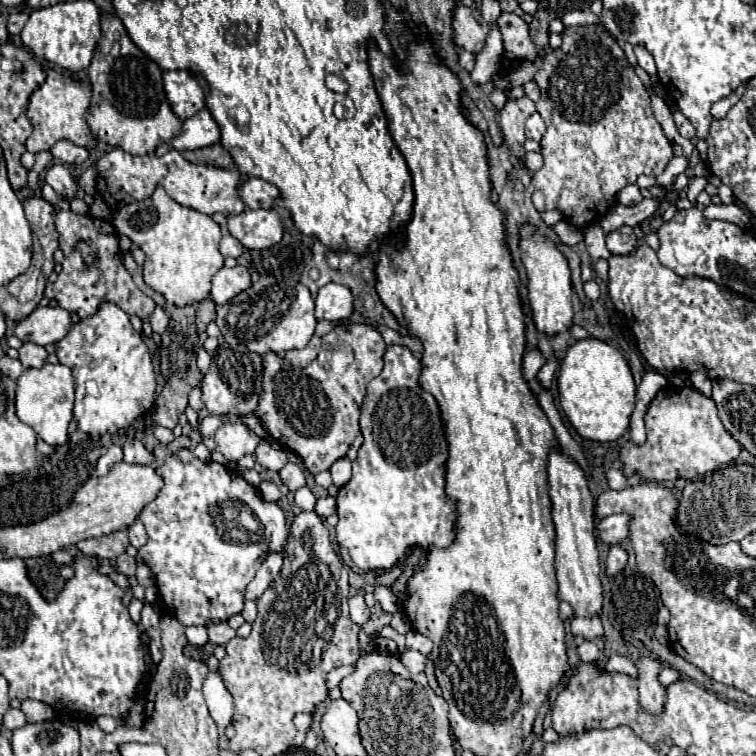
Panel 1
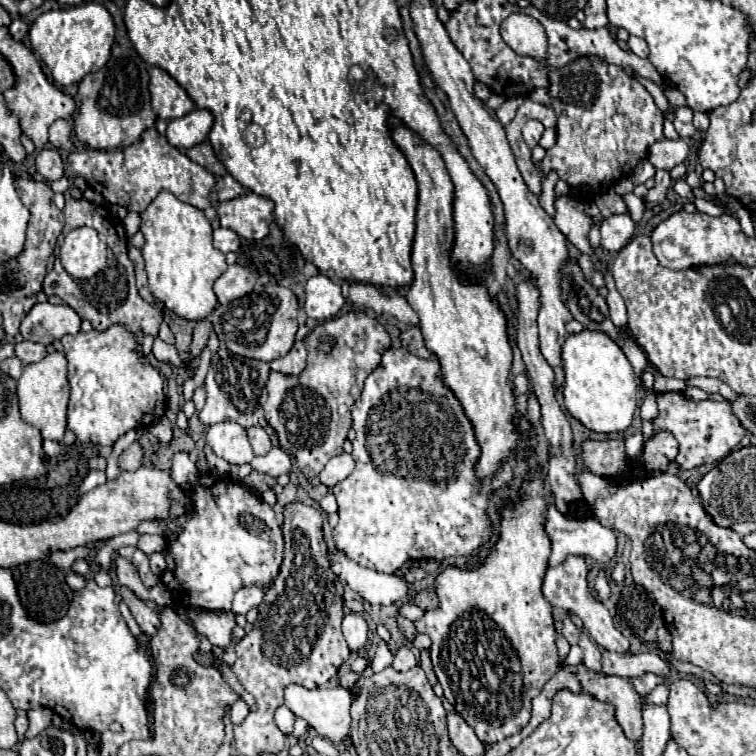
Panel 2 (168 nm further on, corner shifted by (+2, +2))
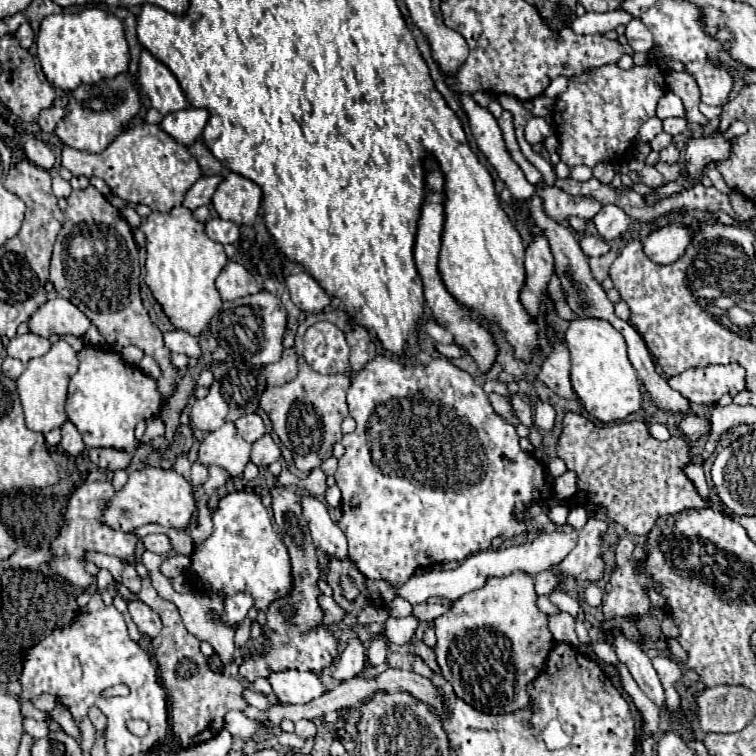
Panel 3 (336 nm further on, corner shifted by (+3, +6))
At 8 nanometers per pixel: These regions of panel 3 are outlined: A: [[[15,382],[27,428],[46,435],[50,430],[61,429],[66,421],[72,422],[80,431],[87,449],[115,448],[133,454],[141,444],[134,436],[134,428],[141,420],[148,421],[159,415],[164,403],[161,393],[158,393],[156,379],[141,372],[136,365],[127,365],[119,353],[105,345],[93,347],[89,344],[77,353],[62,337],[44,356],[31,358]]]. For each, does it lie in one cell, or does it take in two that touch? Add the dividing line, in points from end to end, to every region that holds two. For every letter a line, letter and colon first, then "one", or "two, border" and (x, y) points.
A: two, border (77, 353), (78, 366), (68, 380), (64, 403), (67, 420)

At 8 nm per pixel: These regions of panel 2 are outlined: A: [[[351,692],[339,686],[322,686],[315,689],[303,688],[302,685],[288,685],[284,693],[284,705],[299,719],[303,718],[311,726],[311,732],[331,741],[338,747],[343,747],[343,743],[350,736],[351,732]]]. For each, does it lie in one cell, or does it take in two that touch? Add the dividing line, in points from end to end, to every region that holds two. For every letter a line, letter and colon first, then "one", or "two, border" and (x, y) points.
A: one

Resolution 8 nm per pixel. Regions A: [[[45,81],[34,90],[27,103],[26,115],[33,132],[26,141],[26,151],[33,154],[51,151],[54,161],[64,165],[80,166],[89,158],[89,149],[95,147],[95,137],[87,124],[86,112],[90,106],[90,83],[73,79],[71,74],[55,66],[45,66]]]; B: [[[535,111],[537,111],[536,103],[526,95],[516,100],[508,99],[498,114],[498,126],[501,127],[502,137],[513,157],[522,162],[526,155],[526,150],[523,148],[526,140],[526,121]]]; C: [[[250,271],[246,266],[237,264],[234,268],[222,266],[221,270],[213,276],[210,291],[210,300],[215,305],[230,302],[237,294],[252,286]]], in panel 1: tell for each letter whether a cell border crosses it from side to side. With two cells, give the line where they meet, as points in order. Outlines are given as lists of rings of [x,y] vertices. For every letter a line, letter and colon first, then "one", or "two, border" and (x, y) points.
A: two, border (88, 149), (69, 139), (59, 138), (51, 146), (50, 150)
B: one
C: one

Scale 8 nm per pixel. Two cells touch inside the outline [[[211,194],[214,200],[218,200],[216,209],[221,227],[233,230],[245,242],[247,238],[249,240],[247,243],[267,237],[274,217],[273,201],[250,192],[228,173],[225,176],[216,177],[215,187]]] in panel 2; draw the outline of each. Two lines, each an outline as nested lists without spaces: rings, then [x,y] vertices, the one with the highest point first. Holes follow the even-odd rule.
[[[227,173],[225,176],[216,177],[215,187],[211,194],[214,200],[224,202],[246,196],[249,191],[242,184],[239,184],[231,174]]]
[[[248,192],[246,196],[218,202],[217,215],[221,227],[233,230],[247,243],[262,240],[270,232],[274,217],[273,201]]]

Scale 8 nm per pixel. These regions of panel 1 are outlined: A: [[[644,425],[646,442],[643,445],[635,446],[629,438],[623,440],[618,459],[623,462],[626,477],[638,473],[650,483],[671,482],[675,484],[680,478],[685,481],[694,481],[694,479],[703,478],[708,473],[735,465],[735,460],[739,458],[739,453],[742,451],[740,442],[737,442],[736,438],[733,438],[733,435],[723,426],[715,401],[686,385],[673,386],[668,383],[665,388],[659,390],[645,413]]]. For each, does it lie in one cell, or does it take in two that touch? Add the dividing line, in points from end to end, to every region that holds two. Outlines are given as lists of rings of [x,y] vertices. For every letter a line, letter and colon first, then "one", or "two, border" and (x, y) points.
A: one

